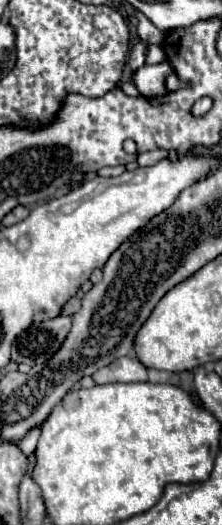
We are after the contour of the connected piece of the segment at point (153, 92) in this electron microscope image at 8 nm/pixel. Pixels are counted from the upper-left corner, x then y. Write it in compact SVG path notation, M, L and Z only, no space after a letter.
M165 59L163 63L157 63L157 65L143 65L139 71L133 73L133 83L137 85L137 89L143 97L147 97L147 99L161 97L167 93L165 79L171 73L173 73L173 67Z

